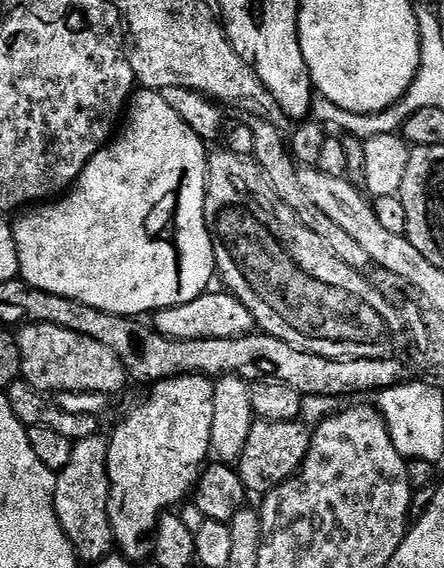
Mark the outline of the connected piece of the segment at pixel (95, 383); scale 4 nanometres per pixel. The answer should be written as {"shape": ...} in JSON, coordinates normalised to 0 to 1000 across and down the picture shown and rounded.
{"shape":[[[56,570],[43,579],[36,600],[50,616],[50,667],[88,690],[218,690],[243,697],[270,690],[291,674],[288,657],[257,616],[239,616],[212,595],[167,588],[110,570]]]}

